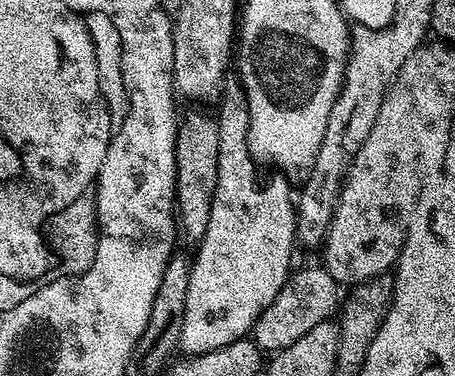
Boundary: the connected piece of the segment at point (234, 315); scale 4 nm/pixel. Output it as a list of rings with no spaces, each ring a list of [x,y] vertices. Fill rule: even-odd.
[[[238,82],[224,83],[218,108],[217,190],[213,190],[209,230],[205,230],[203,239],[198,241],[199,253],[193,256],[189,290],[185,294],[185,326],[181,326],[179,339],[179,348],[193,356],[229,346],[244,339],[254,329],[262,312],[280,299],[285,282],[293,271],[291,251],[297,248],[297,204],[293,199],[292,181],[282,174],[275,174],[268,184],[259,184],[260,169],[249,152],[249,106]]]

